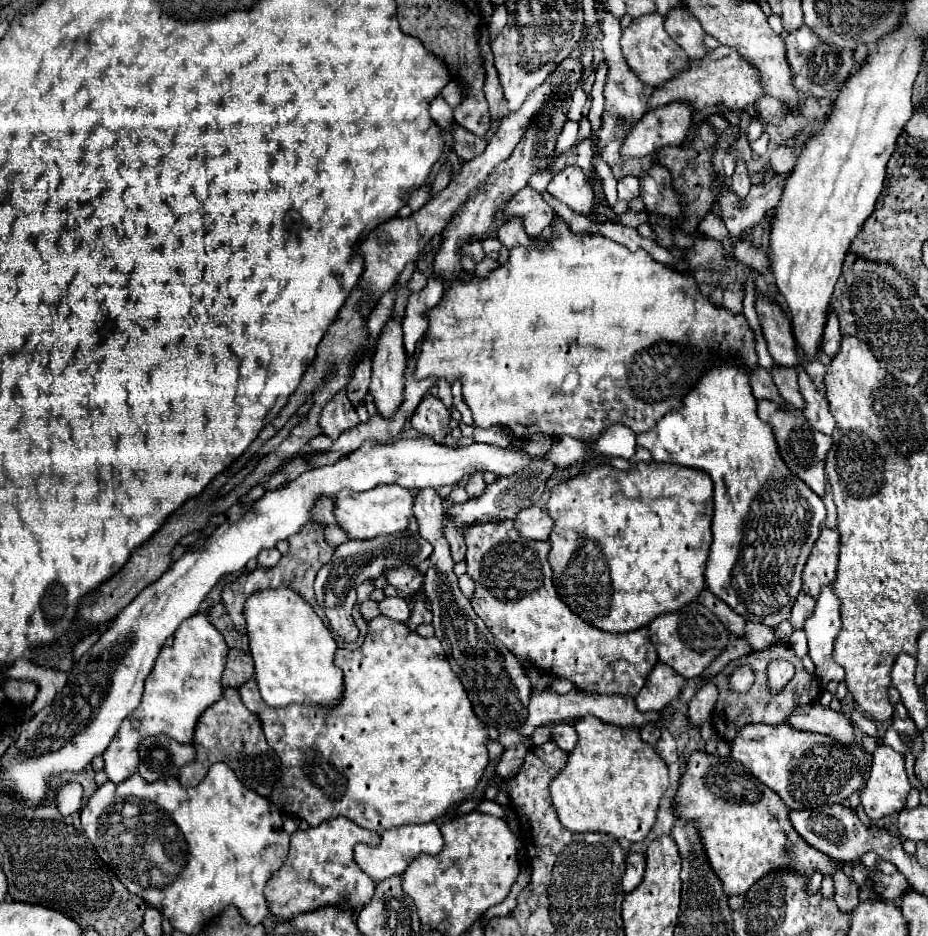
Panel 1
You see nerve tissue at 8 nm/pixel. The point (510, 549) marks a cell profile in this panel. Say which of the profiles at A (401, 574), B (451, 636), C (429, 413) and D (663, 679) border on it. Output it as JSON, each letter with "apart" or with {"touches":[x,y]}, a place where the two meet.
{"A":"apart","B":{"touches":[492,633]},"C":"apart","D":{"touches":[646,679]}}

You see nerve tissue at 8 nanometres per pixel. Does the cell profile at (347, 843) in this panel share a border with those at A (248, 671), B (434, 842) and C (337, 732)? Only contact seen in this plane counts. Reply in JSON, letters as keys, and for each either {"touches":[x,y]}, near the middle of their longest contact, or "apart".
{"A":"apart","B":{"touches":[356,861]},"C":{"touches":[350,820]}}

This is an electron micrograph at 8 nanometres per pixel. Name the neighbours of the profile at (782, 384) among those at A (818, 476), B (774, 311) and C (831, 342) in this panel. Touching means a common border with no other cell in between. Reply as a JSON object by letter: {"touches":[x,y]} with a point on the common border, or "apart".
{"A":{"touches":[795,408]},"B":{"touches":[784,366]},"C":"apart"}

